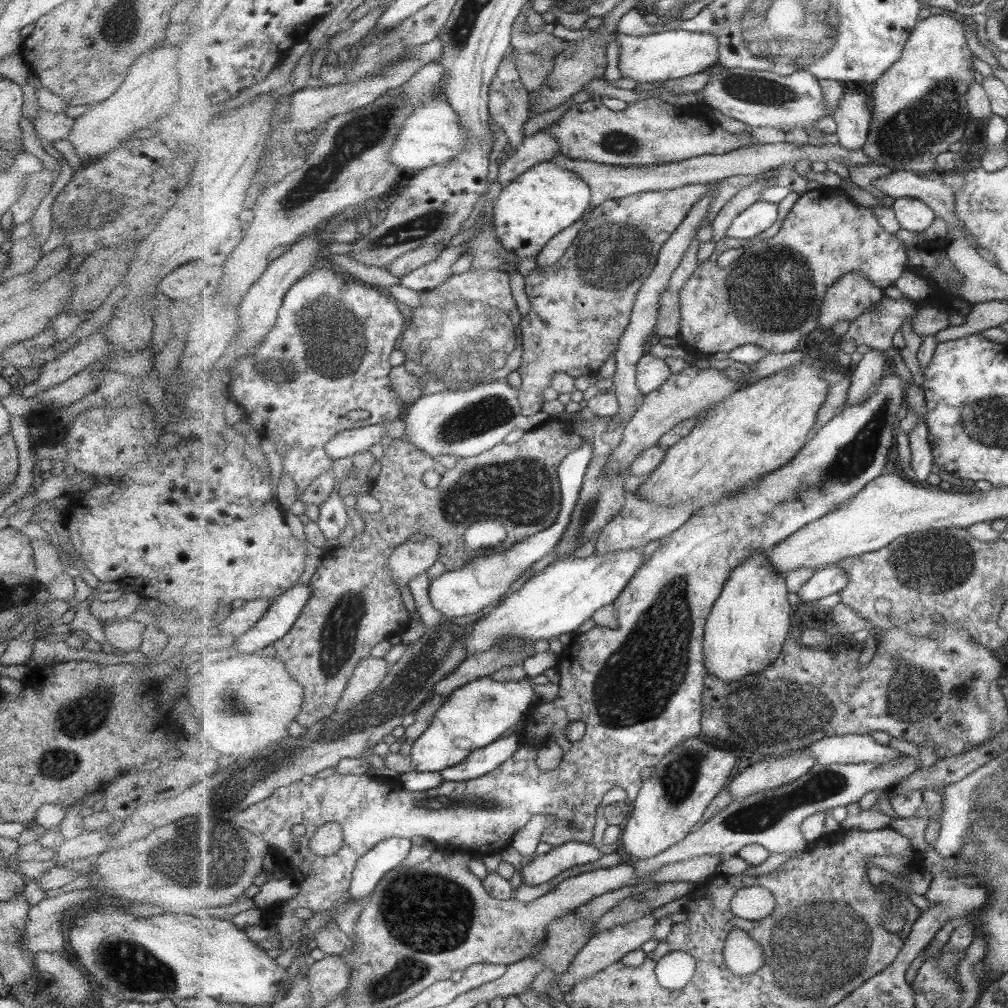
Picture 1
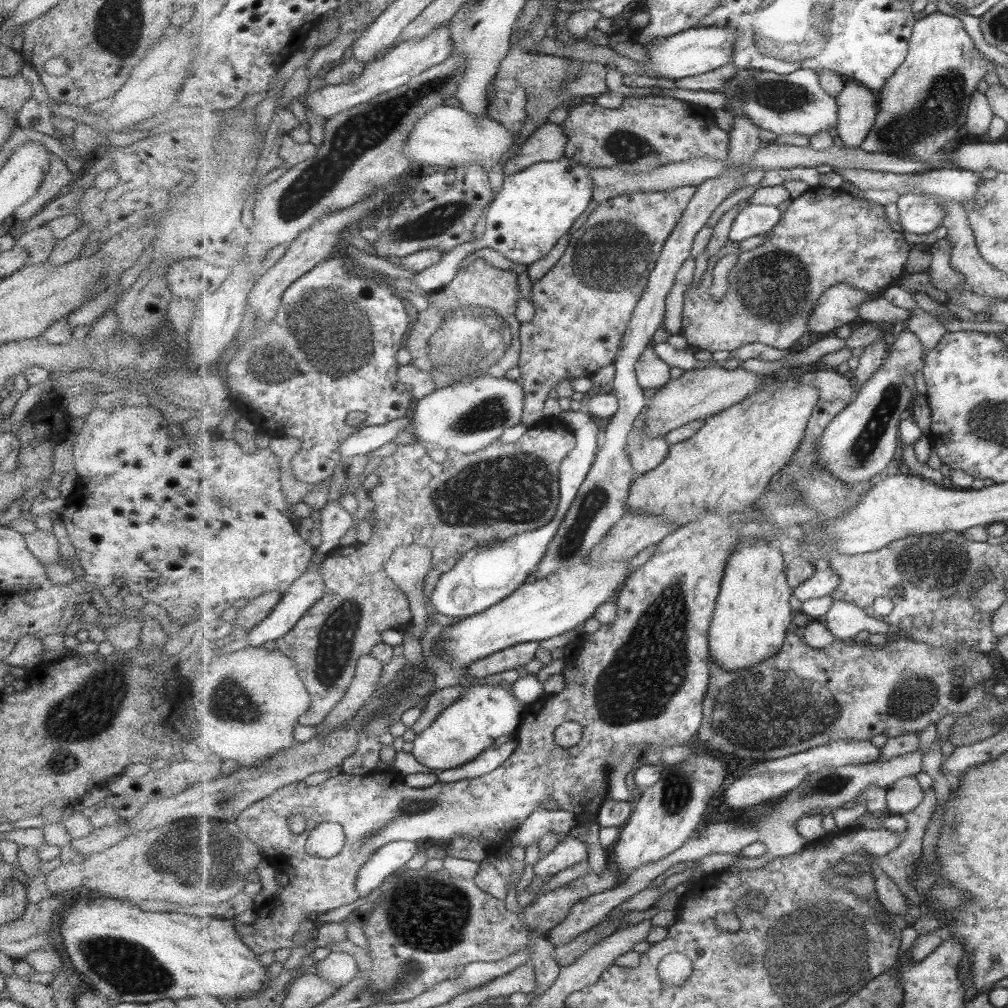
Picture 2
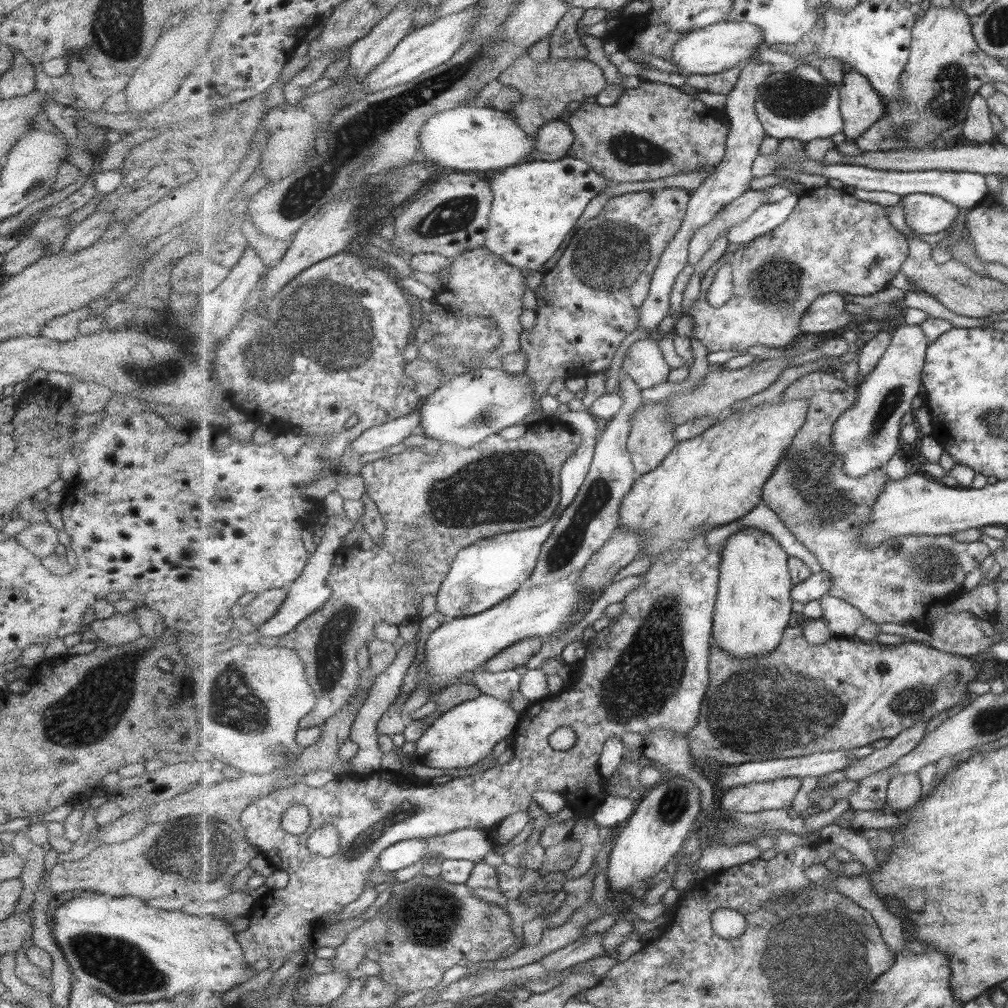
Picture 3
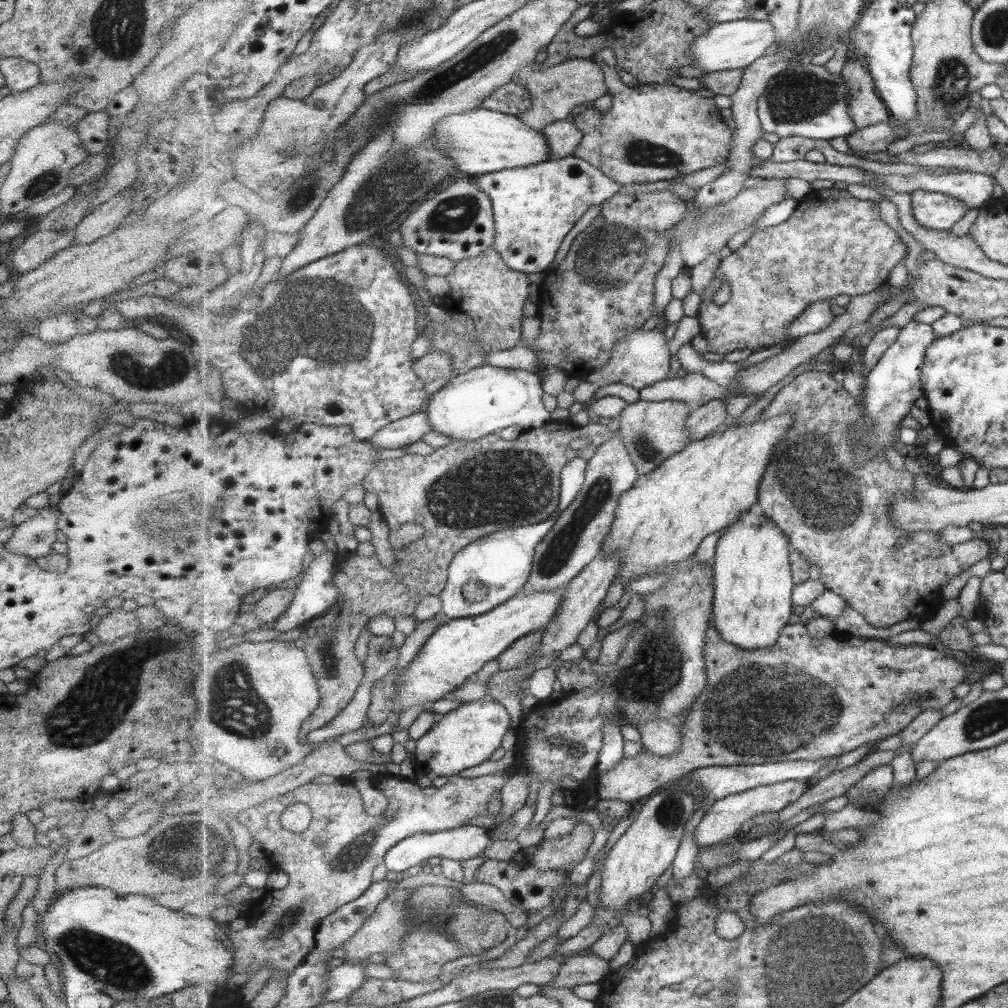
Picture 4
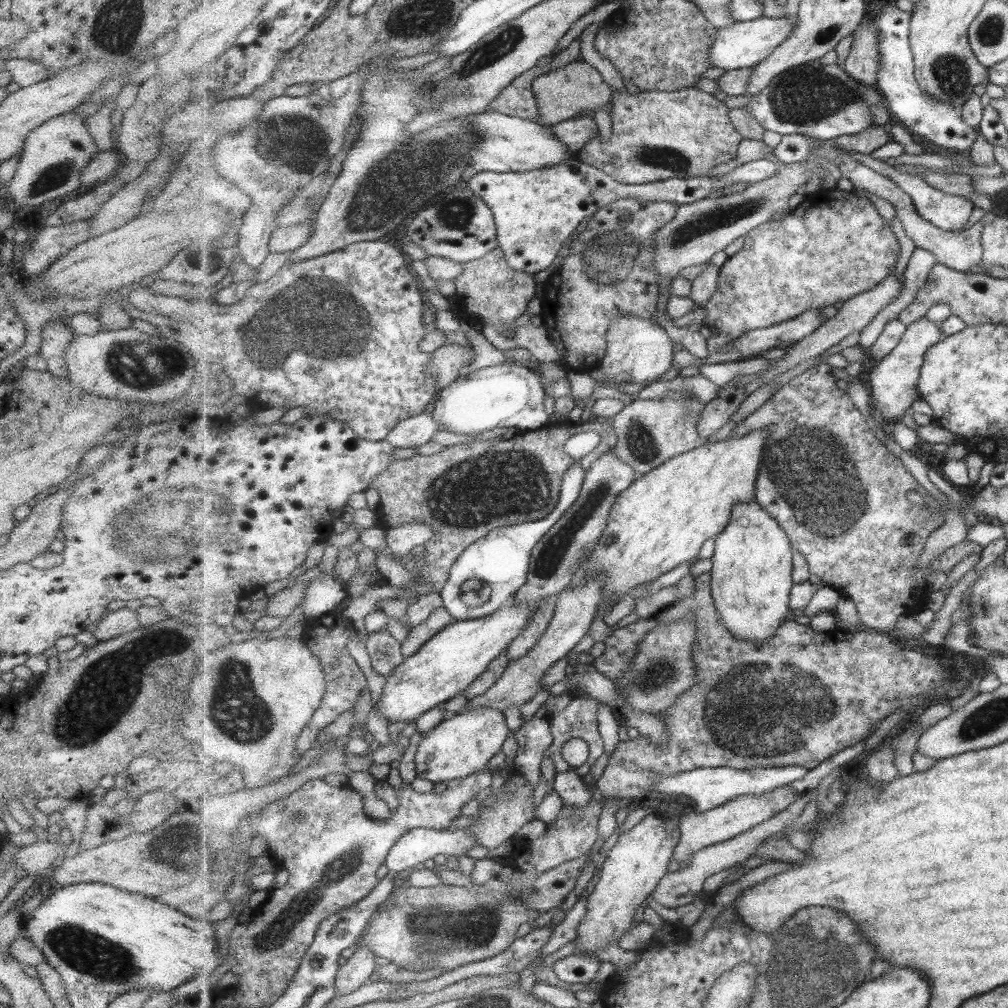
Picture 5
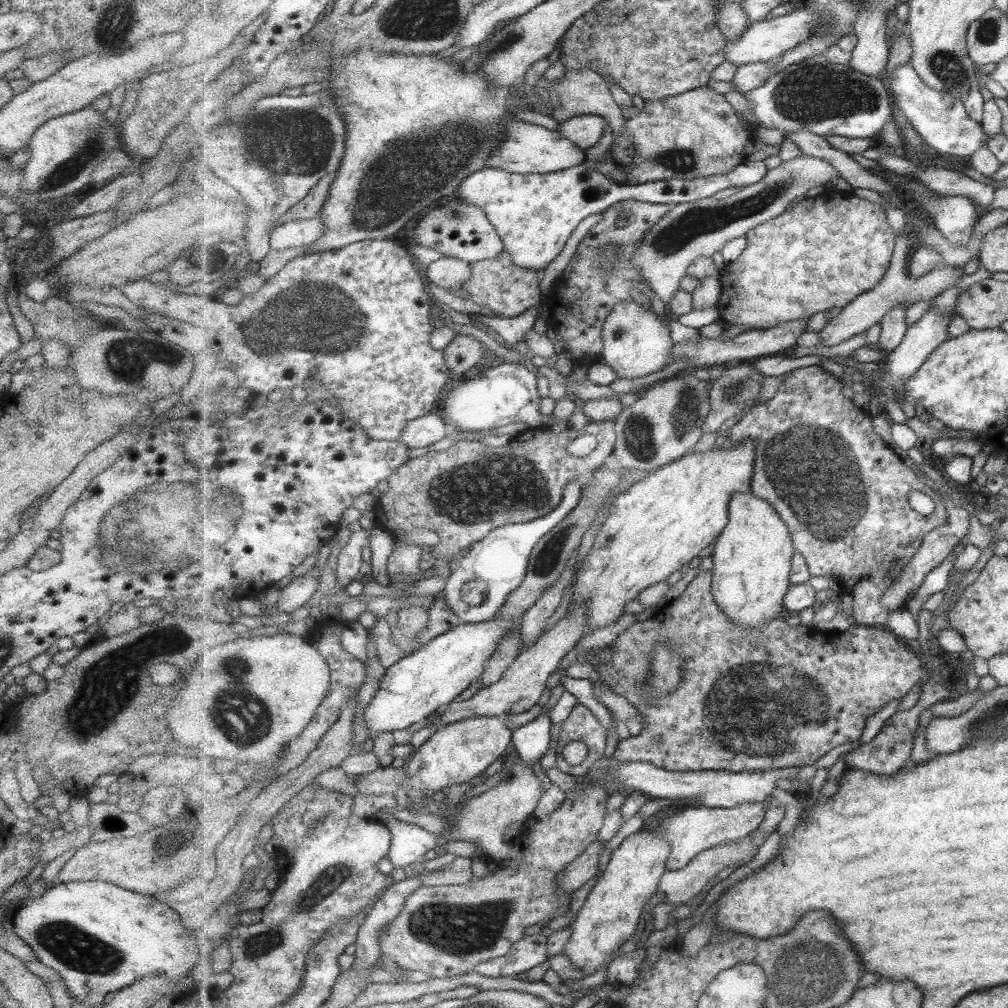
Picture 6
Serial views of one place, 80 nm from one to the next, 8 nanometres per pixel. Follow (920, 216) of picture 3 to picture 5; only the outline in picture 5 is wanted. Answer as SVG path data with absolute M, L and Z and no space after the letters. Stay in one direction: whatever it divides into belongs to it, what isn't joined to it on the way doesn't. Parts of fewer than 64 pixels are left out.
M850 152L850 158L861 164L865 164L867 167L875 170L877 173L887 176L894 180L907 194L914 200L915 206L919 211L919 214L924 219L929 220L937 228L945 231L963 231L965 224L971 220L971 214L973 214L973 208L976 204L964 196L953 196L952 194L945 194L942 190L933 188L927 184L925 178L916 174L906 174L904 171L897 170L895 166L889 166L887 162L881 162L881 160L875 160L869 155L863 155L857 152Z

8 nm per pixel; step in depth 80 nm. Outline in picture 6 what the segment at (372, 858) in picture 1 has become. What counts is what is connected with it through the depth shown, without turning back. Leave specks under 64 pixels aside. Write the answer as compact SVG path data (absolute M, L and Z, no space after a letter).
M382 811L377 819L390 828L392 834L392 843L390 848L389 860L394 869L403 869L405 866L414 864L417 861L424 861L427 850L435 850L440 853L443 844L448 842L444 838L443 832L434 834L424 830L424 827L417 826L413 823L398 821L391 815L386 815Z

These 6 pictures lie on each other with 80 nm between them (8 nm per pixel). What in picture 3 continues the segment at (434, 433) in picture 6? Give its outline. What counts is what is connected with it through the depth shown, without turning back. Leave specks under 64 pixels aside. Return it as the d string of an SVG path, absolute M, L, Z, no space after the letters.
M411 413L401 416L397 420L389 421L387 424L375 426L364 432L357 440L349 446L361 454L365 452L379 452L387 450L391 446L403 444L413 432L422 426L422 414Z

